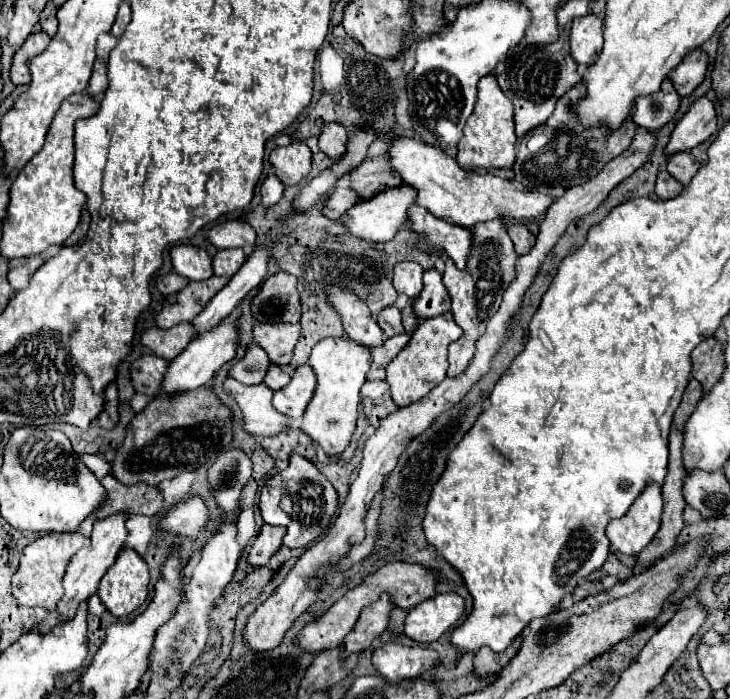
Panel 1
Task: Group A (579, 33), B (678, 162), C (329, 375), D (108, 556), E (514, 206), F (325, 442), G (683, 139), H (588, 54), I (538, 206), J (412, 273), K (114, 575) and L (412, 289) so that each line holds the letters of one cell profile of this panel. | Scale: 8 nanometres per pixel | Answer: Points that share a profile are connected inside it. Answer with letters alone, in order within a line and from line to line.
A H
B
C F
D
E I
G
J L
K

